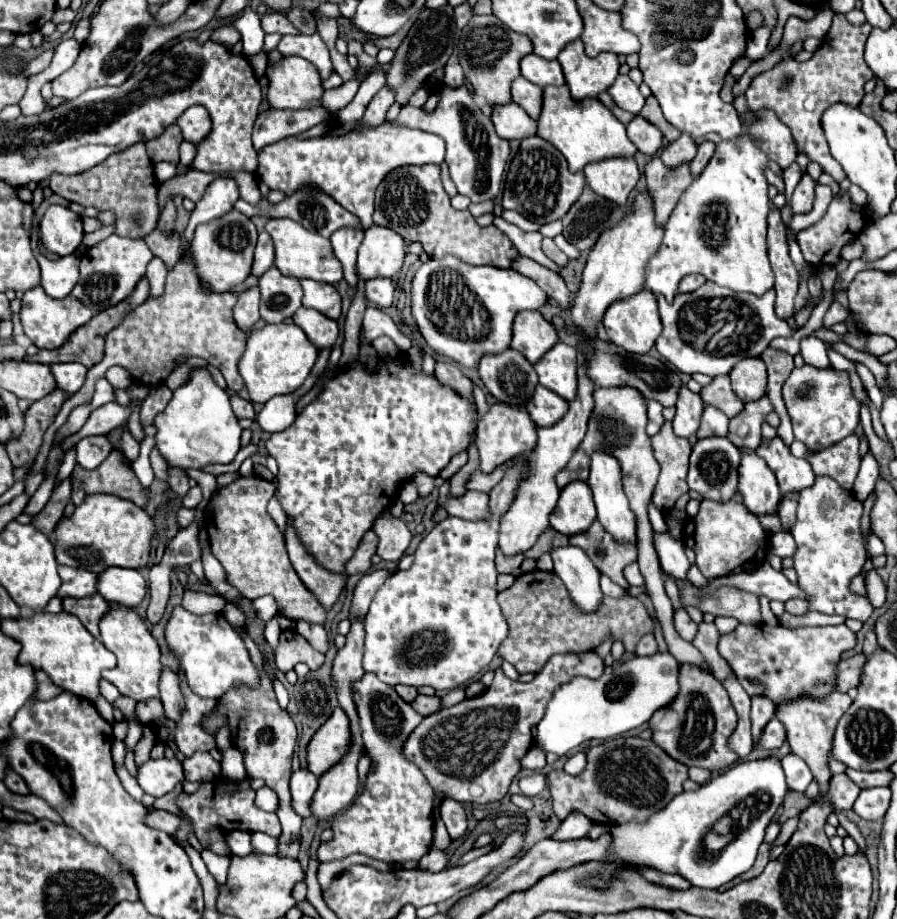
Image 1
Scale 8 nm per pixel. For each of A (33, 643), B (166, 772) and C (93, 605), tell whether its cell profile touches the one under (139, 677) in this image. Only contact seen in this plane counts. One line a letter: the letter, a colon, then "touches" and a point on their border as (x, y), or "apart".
A: touches (109, 651)
B: apart
C: touches (101, 620)

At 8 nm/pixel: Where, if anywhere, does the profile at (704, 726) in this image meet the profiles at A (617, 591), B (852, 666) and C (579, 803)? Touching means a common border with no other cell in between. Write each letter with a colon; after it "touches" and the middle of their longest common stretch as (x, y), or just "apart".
A: apart
B: apart
C: touches (667, 753)

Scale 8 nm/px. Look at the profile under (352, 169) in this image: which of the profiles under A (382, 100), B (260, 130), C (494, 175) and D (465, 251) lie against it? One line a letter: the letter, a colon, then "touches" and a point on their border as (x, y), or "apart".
A: touches (372, 125)
B: touches (277, 142)
C: touches (425, 131)
D: touches (389, 173)

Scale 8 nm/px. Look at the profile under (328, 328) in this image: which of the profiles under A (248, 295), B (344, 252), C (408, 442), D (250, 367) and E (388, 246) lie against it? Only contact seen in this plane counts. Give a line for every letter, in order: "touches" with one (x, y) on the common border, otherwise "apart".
A: apart
B: apart
C: apart
D: touches (306, 336)
E: apart

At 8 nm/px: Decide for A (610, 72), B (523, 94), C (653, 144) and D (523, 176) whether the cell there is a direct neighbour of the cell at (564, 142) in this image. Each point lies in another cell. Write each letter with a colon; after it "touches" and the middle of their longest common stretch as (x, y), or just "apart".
A: touches (578, 99)
B: touches (542, 104)
C: touches (630, 139)
D: touches (560, 152)

